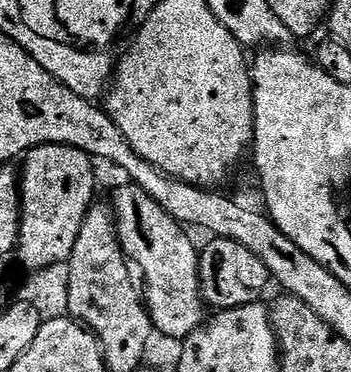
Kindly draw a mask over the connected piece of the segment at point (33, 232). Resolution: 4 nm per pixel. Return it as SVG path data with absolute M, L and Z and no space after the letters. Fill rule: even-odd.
M63 143L34 147L27 152L22 163L19 189L23 200L23 221L19 224L18 250L23 251L23 263L31 267L29 269L32 272L58 263L66 264L73 253L73 245L77 245L77 233L81 233L81 225L85 221L87 211L97 199L95 195L96 164L80 147L67 147Z

